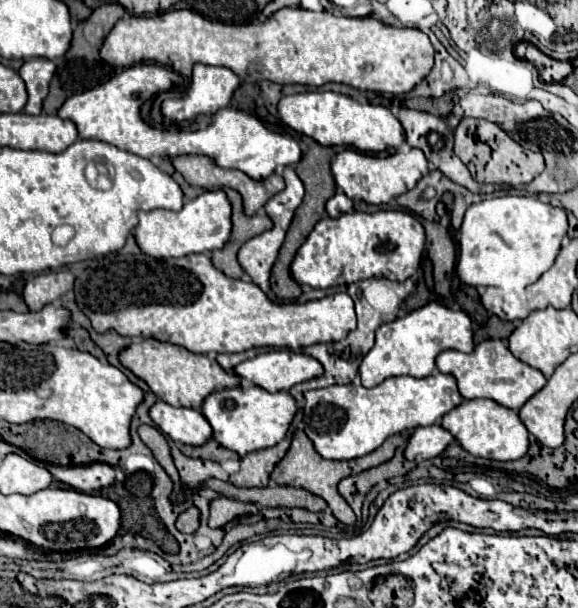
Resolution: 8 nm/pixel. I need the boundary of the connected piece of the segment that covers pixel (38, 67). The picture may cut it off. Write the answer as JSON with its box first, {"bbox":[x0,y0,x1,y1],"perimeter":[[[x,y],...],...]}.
{"bbox":[20,58,56,114],"perimeter":[[[32,58],[24,62],[24,66],[20,68],[20,76],[28,88],[28,104],[24,108],[26,114],[42,112],[42,102],[48,96],[48,86],[54,76],[54,70],[56,70],[56,64],[46,58]]]}

